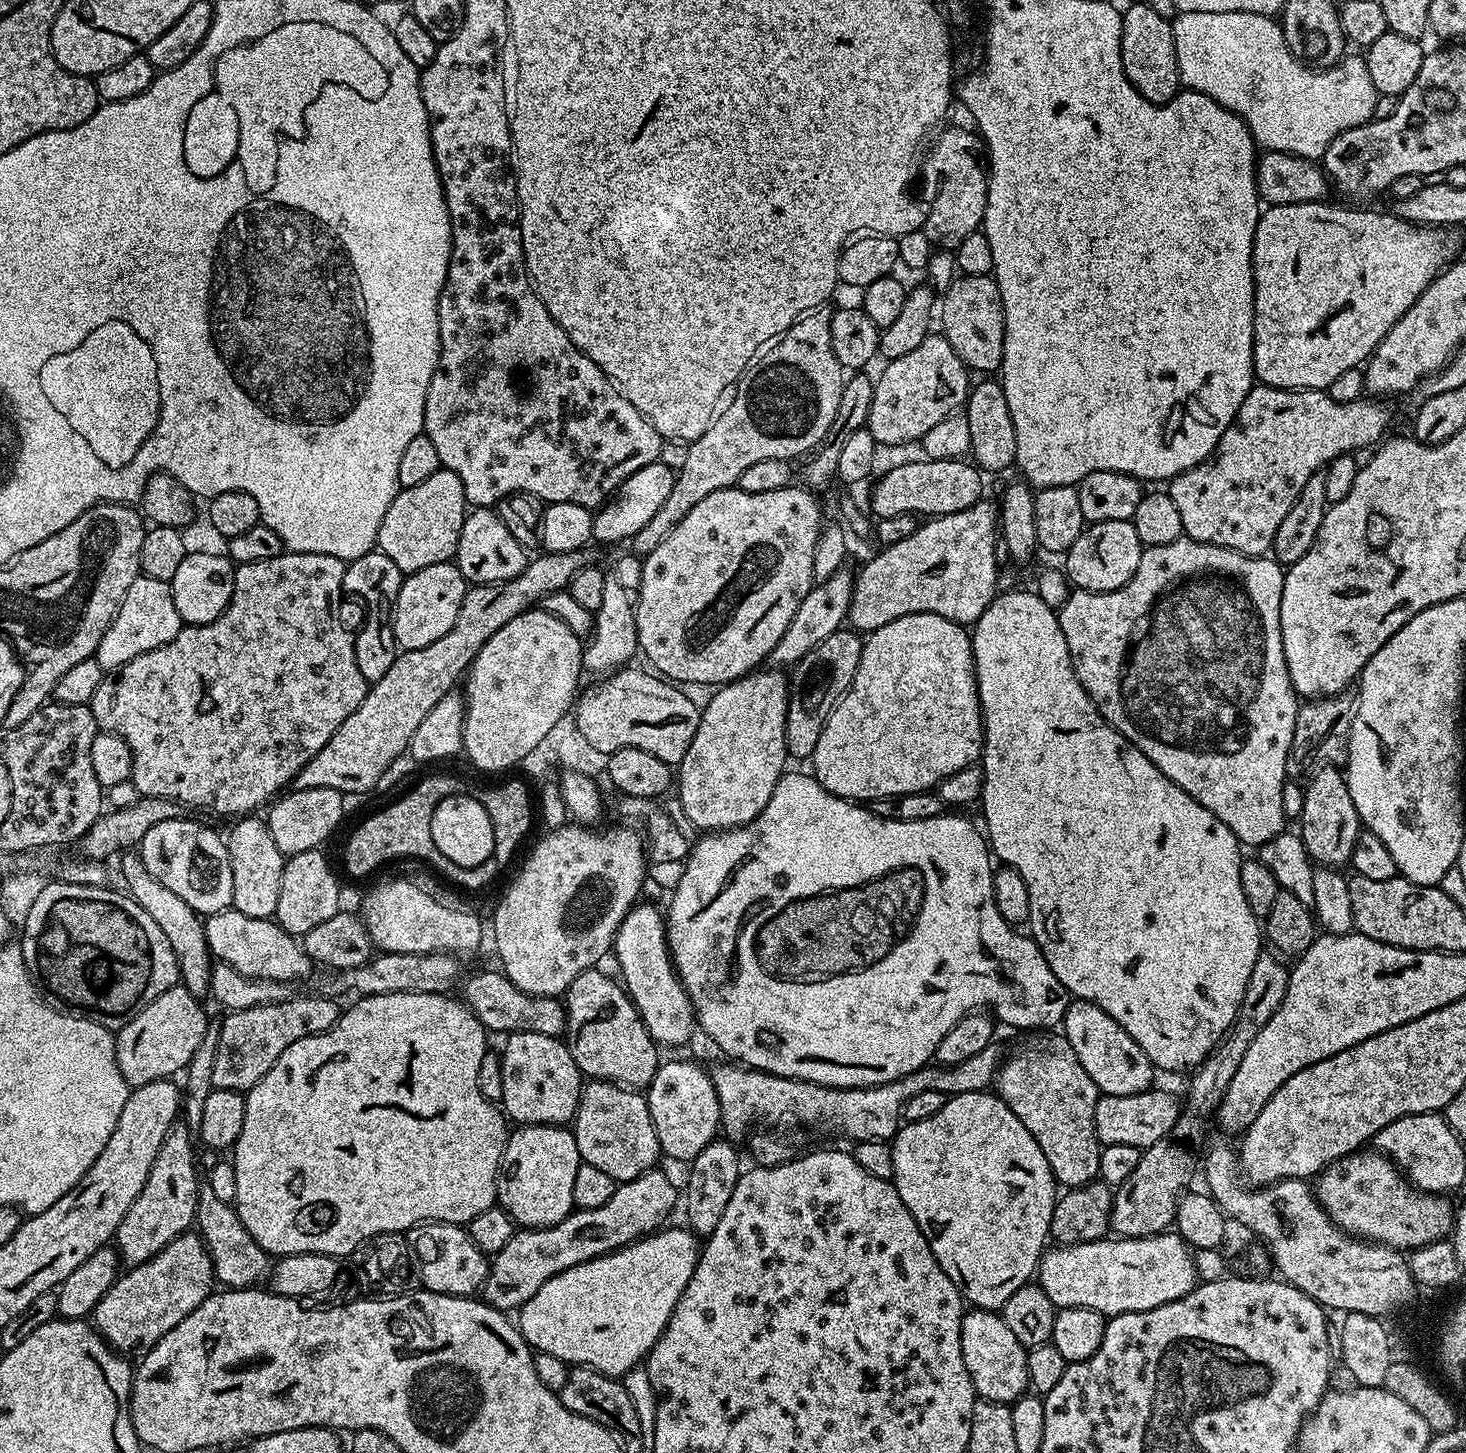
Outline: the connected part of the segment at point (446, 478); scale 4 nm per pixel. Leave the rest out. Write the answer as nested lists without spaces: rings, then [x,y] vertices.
[[[441,467],[439,472],[430,474],[426,482],[401,488],[396,493],[394,502],[390,502],[390,510],[386,510],[386,518],[382,518],[376,543],[379,551],[384,552],[386,558],[390,558],[390,562],[394,562],[394,566],[398,566],[398,570],[405,574],[426,570],[426,566],[447,564],[458,550],[458,538],[462,534],[465,515],[462,482],[458,474]]]

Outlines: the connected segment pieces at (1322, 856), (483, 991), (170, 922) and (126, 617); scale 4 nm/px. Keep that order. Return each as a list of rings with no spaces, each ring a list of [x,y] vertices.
[[[1320,766],[1307,780],[1308,784],[1303,785],[1304,801],[1298,834],[1308,851],[1308,859],[1326,868],[1343,869],[1352,859],[1354,842],[1362,830],[1358,810],[1354,810],[1354,798],[1350,798],[1347,775],[1339,767]]]
[[[495,971],[476,972],[468,981],[466,981],[467,979],[463,981],[465,984],[462,999],[489,1033],[529,1032],[557,1038],[565,1035],[568,1027],[568,1010],[563,999],[526,994],[522,990],[518,990],[518,986],[514,986],[514,982],[510,982],[510,978],[504,975],[503,971]]]
[[[125,851],[119,860],[120,872],[124,875],[125,886],[123,887],[127,895],[136,900],[138,906],[142,906],[142,910],[146,910],[146,914],[150,914],[150,918],[158,922],[158,926],[162,926],[162,934],[166,934],[166,942],[170,942],[176,955],[180,967],[180,980],[184,988],[198,998],[207,997],[212,986],[214,957],[211,949],[208,948],[204,921],[200,913],[186,906],[186,902],[182,902],[182,898],[174,894],[174,890],[166,890],[166,886],[162,886],[158,878],[151,876],[135,851]]]
[[[142,574],[130,586],[130,590],[126,590],[122,606],[117,610],[106,634],[102,634],[102,642],[98,642],[94,659],[105,670],[118,670],[126,662],[138,658],[138,654],[146,654],[170,642],[179,634],[181,627],[182,621],[178,606],[174,606],[171,583]]]

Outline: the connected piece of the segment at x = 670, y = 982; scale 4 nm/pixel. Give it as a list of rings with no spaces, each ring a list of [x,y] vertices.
[[[637,903],[631,908],[616,931],[616,942],[614,945],[614,957],[616,964],[620,967],[619,979],[629,996],[636,1003],[638,1014],[646,1026],[646,1030],[652,1035],[657,1045],[684,1044],[692,1036],[692,1028],[697,1027],[696,1013],[692,1010],[692,1003],[686,994],[684,985],[680,982],[680,976],[676,973],[676,967],[672,964],[672,955],[668,952],[668,929],[665,917],[652,904]]]

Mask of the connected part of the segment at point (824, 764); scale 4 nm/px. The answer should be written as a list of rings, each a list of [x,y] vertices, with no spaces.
[[[915,612],[906,614],[906,618],[894,618],[894,622],[886,622],[886,626],[867,633],[862,658],[858,662],[858,670],[850,682],[848,691],[840,697],[840,700],[832,707],[832,713],[826,718],[822,738],[818,738],[818,746],[814,746],[810,765],[812,764],[811,771],[816,781],[836,796],[842,796],[845,800],[853,802],[873,802],[878,799],[935,789],[946,778],[950,778],[950,774],[958,774],[958,770],[977,763],[983,751],[984,719],[980,717],[980,699],[976,689],[976,663],[972,657],[972,638],[969,629],[963,624],[950,622],[950,618],[942,618],[938,614]]]

